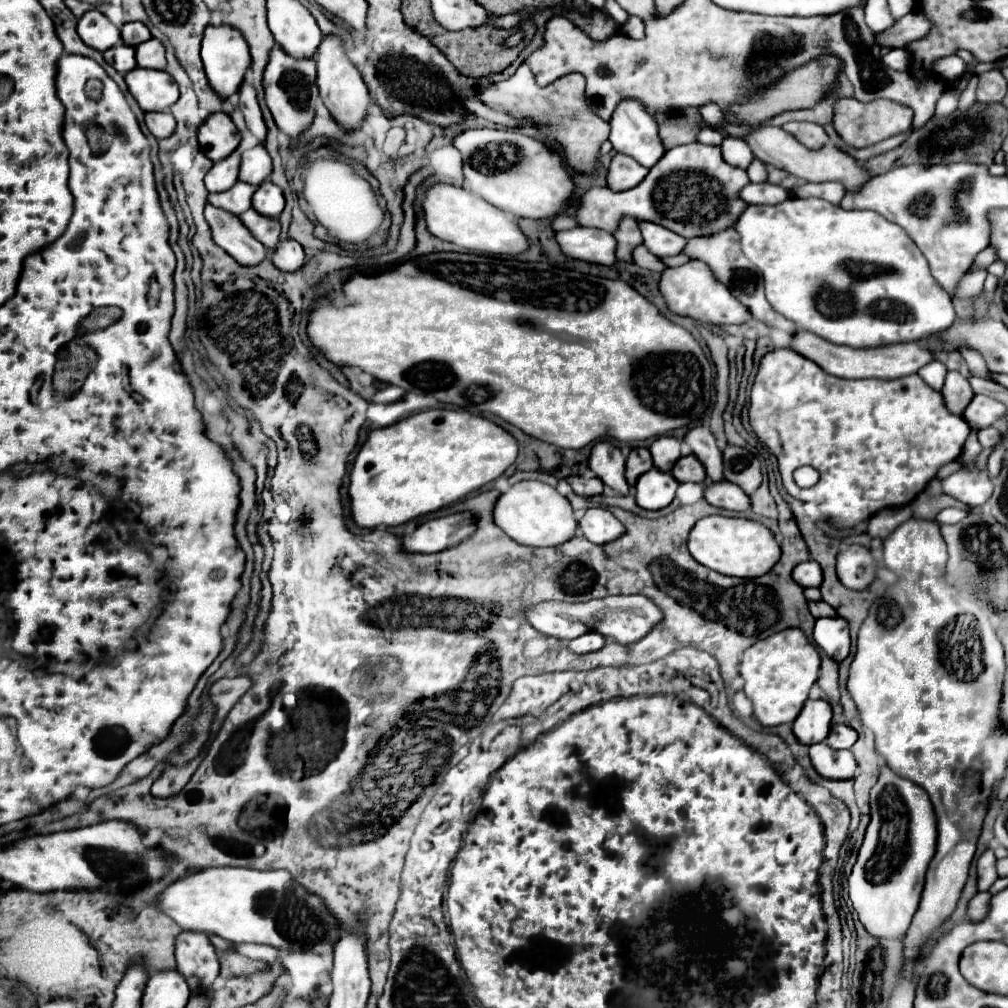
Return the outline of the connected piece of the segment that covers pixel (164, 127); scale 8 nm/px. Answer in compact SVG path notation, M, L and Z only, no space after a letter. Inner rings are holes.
M147 112L145 124L155 138L167 138L175 130L175 118L169 112Z

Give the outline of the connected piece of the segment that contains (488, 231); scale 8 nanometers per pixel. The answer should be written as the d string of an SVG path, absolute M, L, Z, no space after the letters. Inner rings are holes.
M445 182L429 186L425 190L423 214L425 214L427 230L433 236L453 242L471 252L479 250L479 252L491 254L491 256L501 256L501 254L515 256L515 254L527 250L527 246L529 246L527 238L519 230L513 214L507 214L507 212L491 206L483 198L467 192L461 186L453 186L453 184L445 184Z

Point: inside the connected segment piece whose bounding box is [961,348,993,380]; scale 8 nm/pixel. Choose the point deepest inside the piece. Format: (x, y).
(974, 360)

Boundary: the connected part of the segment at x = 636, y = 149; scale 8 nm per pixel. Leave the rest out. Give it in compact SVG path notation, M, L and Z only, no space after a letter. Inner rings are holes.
M621 100L615 108L609 142L617 152L635 158L645 168L651 168L665 152L655 118L639 100Z

